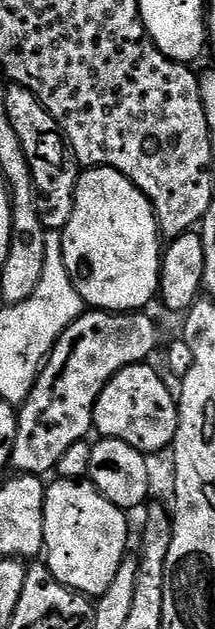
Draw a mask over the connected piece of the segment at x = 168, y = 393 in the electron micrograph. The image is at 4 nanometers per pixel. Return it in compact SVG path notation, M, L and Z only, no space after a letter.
M140 363L113 375L105 391L101 391L91 416L94 432L99 432L100 438L121 439L145 455L152 455L158 449L170 450L177 435L179 402L173 389L163 382L164 374L160 373L151 363Z

